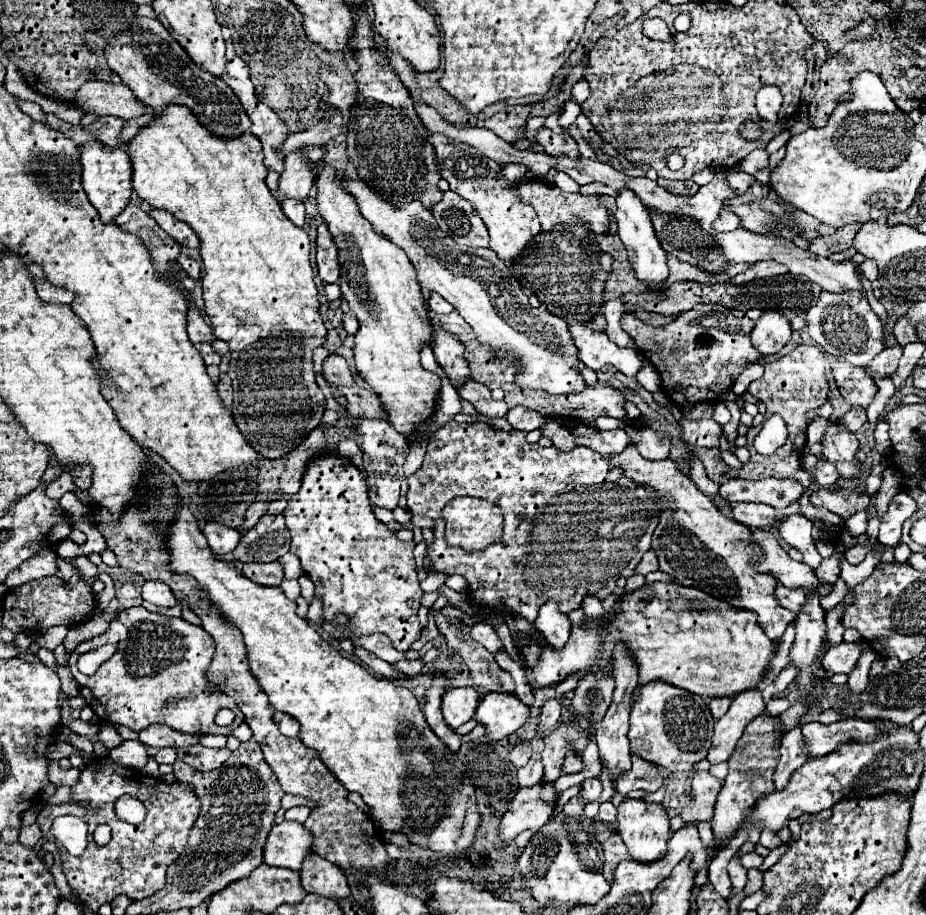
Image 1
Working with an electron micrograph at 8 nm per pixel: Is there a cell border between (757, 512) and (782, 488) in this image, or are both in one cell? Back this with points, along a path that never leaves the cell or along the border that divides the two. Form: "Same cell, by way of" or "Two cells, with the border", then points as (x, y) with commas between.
Two cells, with the border (731, 505), (735, 502), (760, 502), (765, 503), (766, 505), (771, 505), (772, 507), (775, 507), (777, 510), (781, 512)

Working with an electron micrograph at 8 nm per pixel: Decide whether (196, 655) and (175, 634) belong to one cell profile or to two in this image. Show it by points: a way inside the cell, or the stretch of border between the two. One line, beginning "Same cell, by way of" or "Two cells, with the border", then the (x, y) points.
Same cell, by way of (194, 650)

